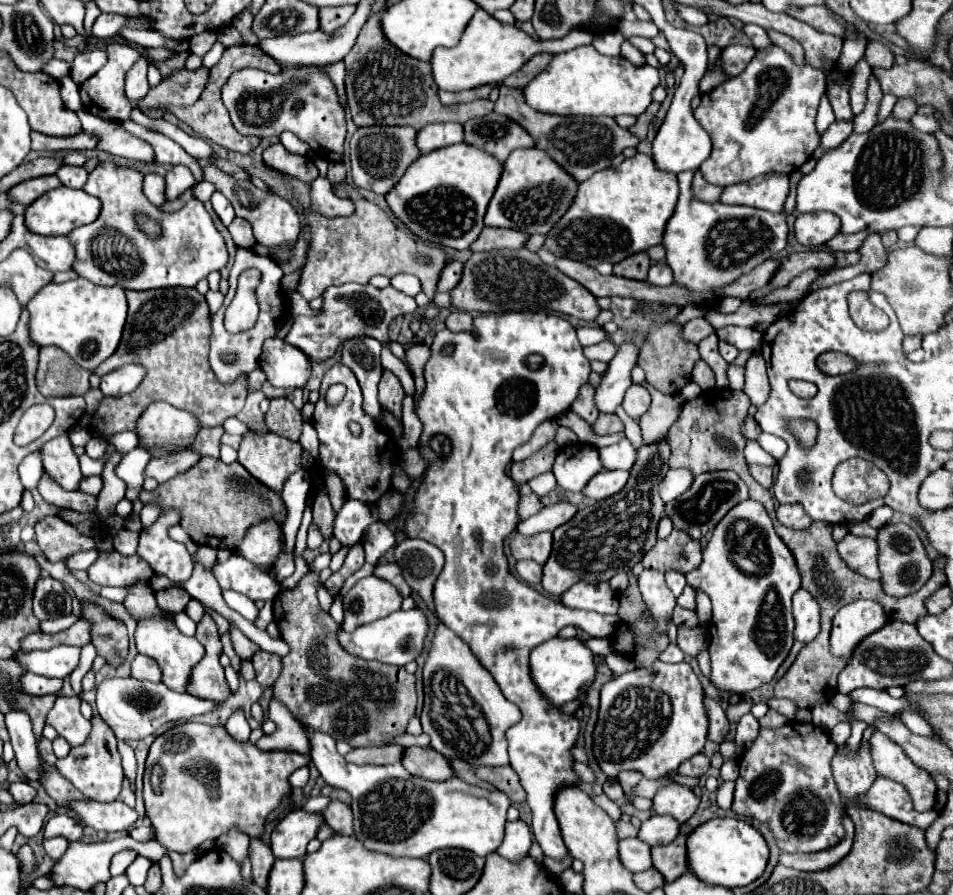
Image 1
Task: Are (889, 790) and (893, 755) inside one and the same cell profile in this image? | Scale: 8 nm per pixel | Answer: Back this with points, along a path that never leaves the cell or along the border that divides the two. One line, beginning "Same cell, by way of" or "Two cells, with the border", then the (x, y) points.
Two cells, with the border (877, 776), (885, 777), (904, 785), (908, 790), (909, 796), (912, 798), (914, 807), (919, 812), (937, 809)

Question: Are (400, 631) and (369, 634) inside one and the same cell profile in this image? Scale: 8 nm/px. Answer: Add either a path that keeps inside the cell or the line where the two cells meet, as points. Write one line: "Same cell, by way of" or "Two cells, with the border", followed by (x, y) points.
Same cell, by way of (385, 640)

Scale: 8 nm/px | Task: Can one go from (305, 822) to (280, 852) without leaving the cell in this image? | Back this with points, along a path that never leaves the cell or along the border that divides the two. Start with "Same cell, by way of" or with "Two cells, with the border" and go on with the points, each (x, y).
Same cell, by way of (294, 837), (281, 852)

